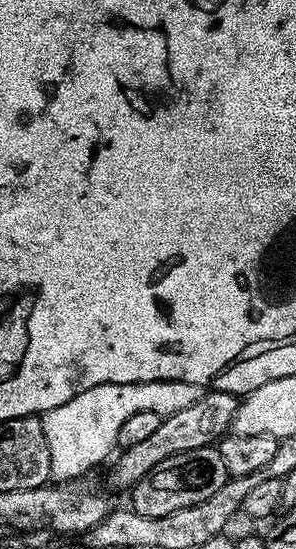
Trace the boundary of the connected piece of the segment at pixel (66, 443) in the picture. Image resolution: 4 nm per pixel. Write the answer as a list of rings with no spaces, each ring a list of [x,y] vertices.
[[[135,382],[134,384],[106,384],[78,392],[66,404],[58,404],[40,418],[46,444],[50,448],[50,472],[53,483],[82,478],[91,466],[107,463],[117,449],[118,428],[134,412],[158,412],[167,416],[190,408],[206,392],[205,387],[185,382]]]

